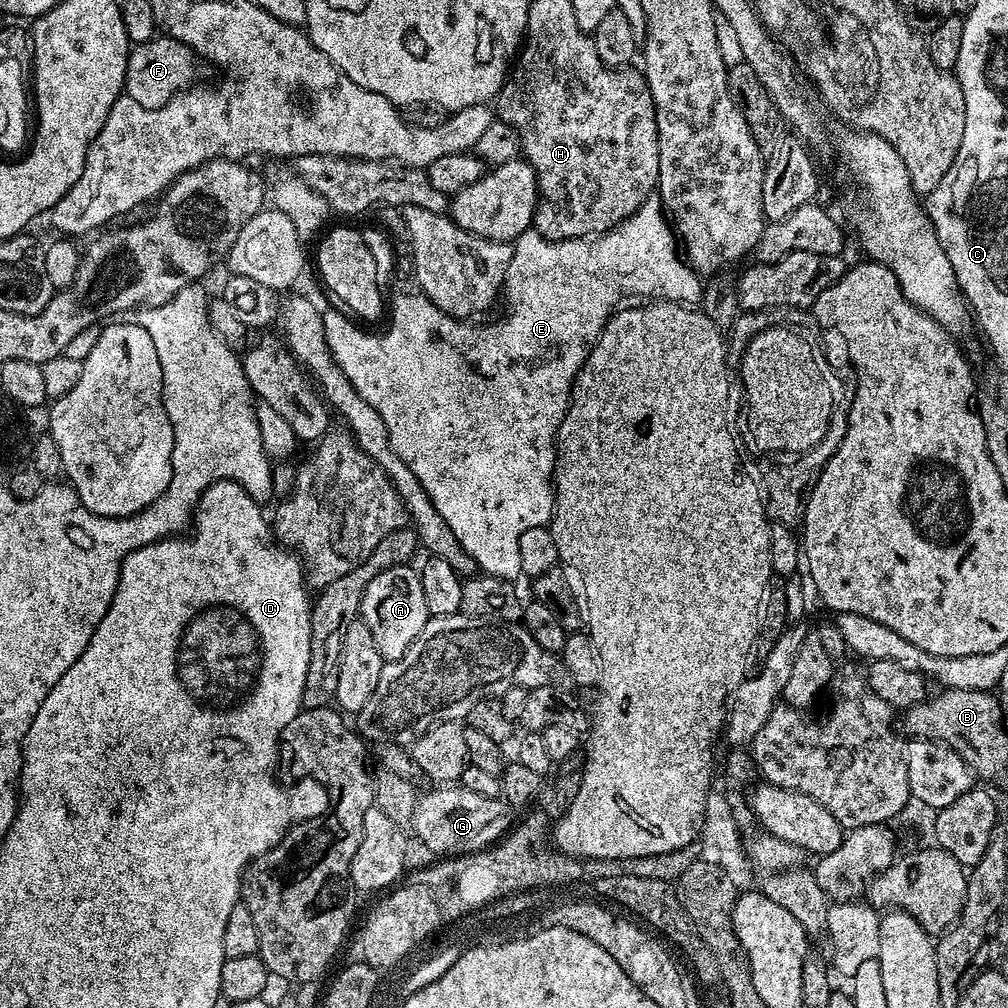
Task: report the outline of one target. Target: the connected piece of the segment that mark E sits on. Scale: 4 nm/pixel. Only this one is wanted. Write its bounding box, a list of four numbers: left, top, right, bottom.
[323,198,702,582]

